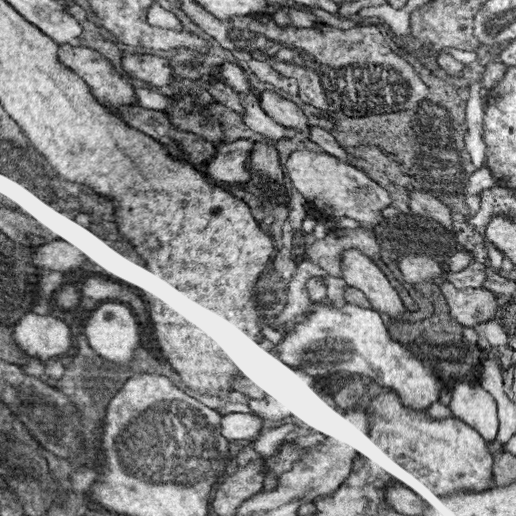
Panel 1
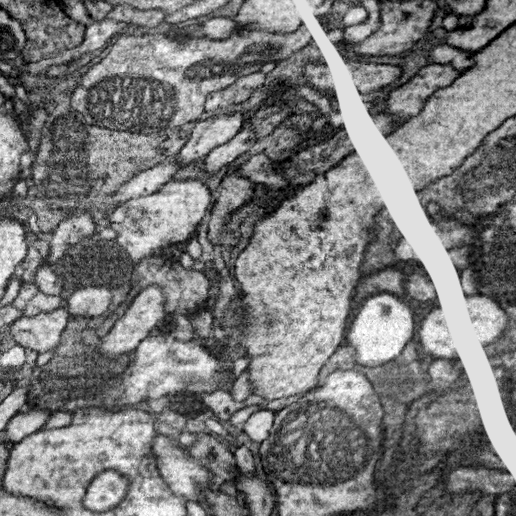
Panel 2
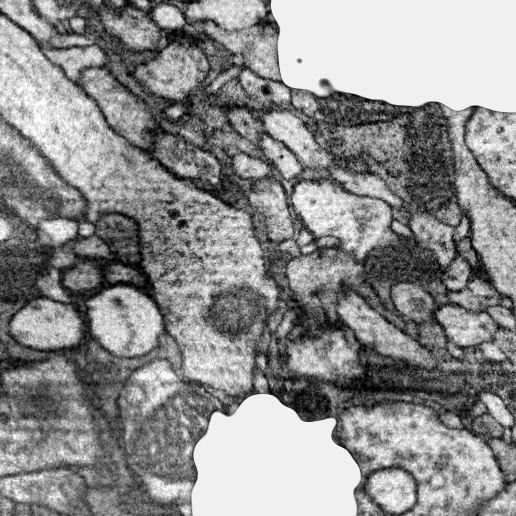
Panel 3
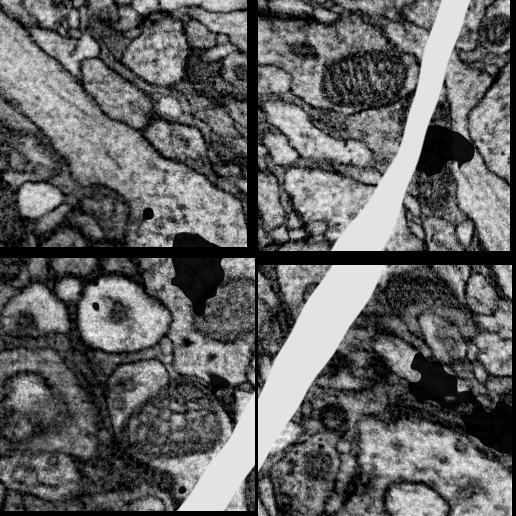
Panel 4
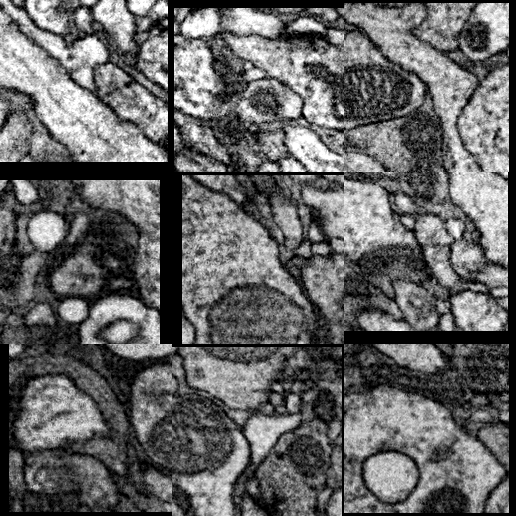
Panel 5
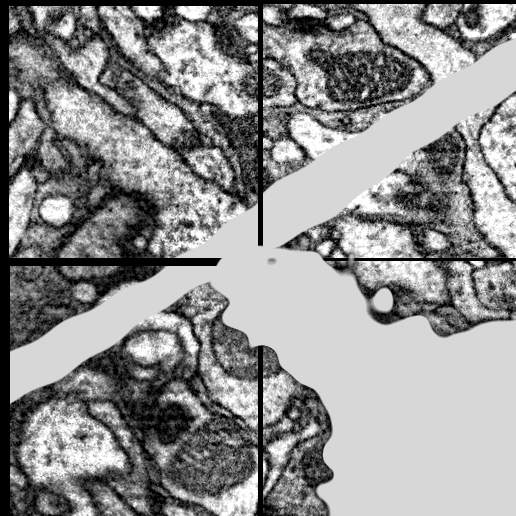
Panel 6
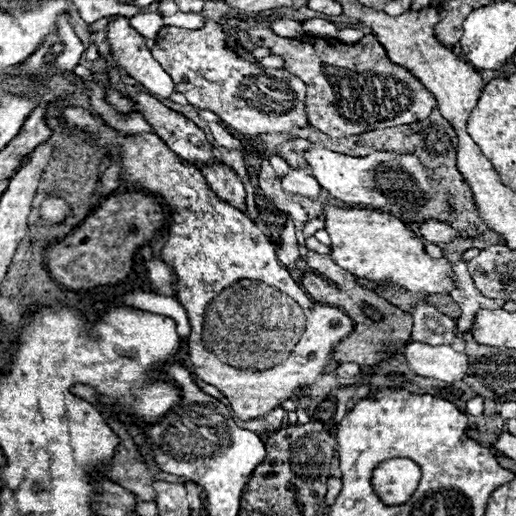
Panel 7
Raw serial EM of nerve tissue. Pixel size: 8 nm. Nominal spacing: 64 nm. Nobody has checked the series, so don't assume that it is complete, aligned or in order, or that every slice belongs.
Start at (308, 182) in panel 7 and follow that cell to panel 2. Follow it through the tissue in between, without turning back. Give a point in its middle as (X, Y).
(220, 157)

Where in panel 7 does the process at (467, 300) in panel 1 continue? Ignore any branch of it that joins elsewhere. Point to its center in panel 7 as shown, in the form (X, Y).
(500, 329)

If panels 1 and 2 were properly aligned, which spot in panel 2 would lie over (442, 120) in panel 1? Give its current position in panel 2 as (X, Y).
(59, 131)

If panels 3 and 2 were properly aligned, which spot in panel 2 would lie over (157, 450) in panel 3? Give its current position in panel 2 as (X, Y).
(342, 455)

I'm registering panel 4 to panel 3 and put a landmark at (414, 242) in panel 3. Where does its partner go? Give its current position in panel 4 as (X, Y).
(424, 243)

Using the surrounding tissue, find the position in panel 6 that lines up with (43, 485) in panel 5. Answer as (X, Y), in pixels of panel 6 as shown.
(52, 510)

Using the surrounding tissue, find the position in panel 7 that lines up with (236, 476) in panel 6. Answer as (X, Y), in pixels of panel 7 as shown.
(218, 451)

